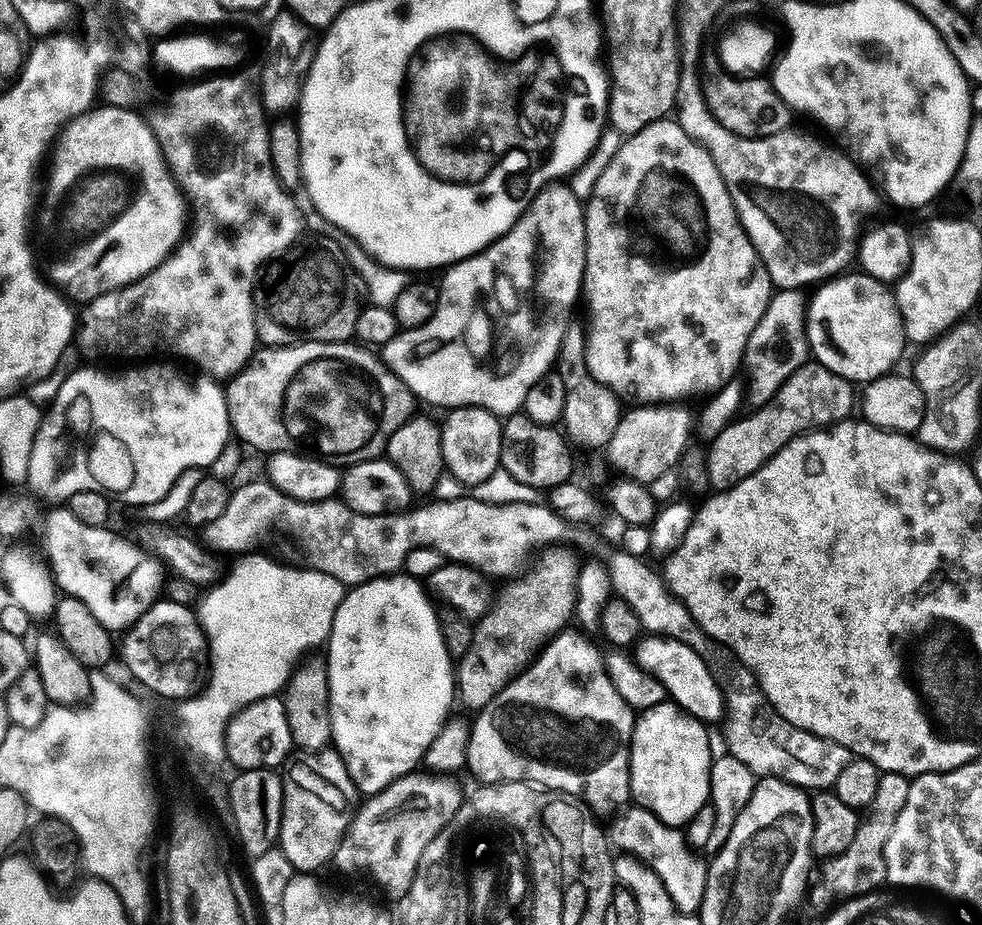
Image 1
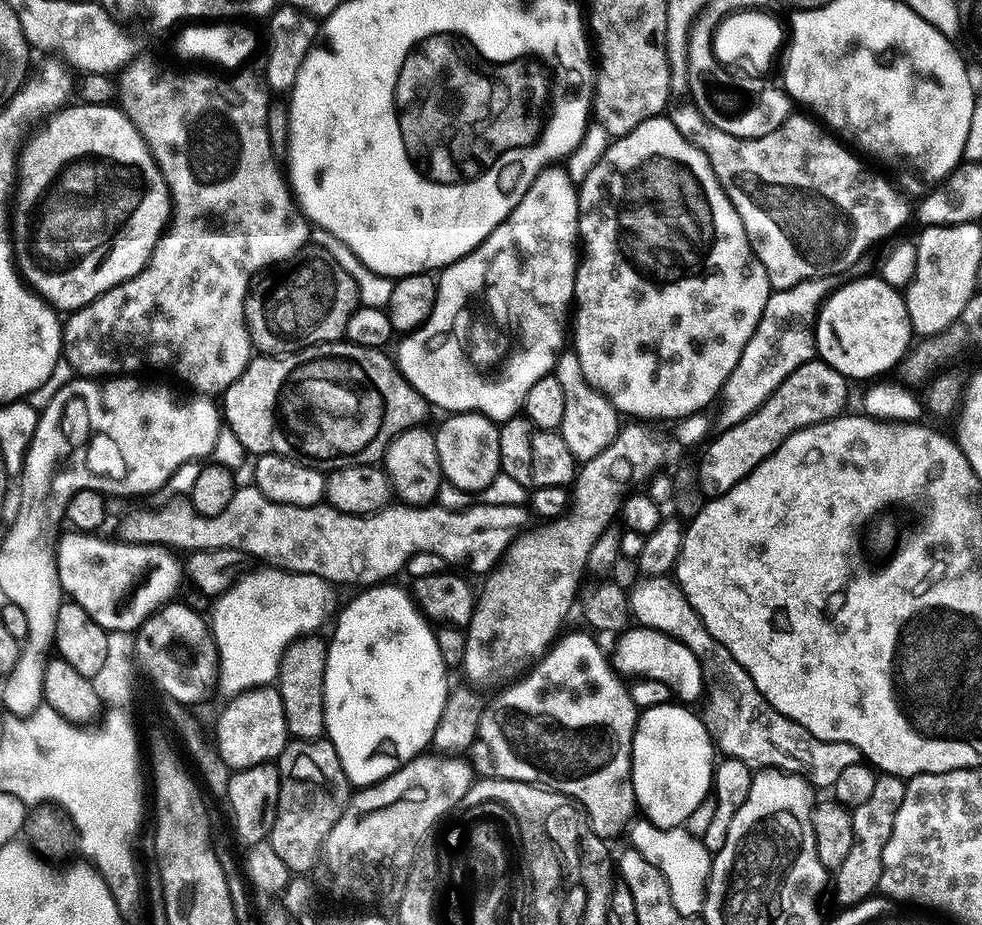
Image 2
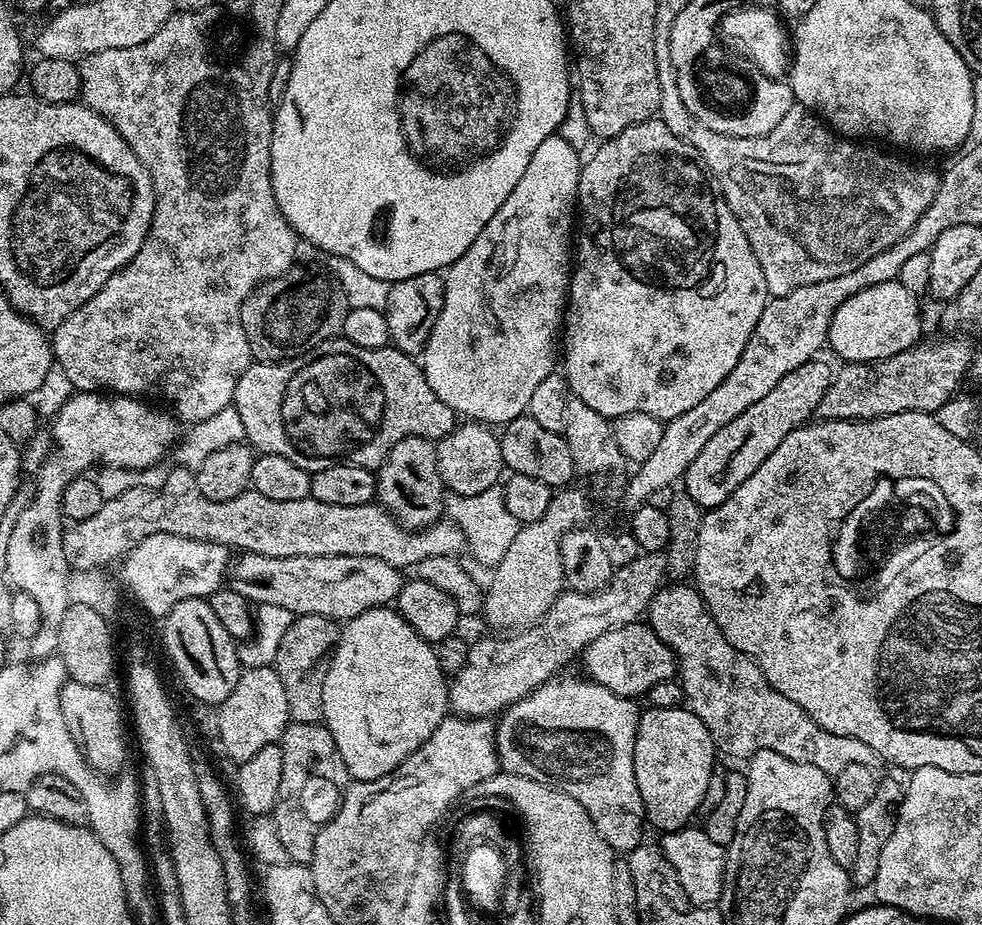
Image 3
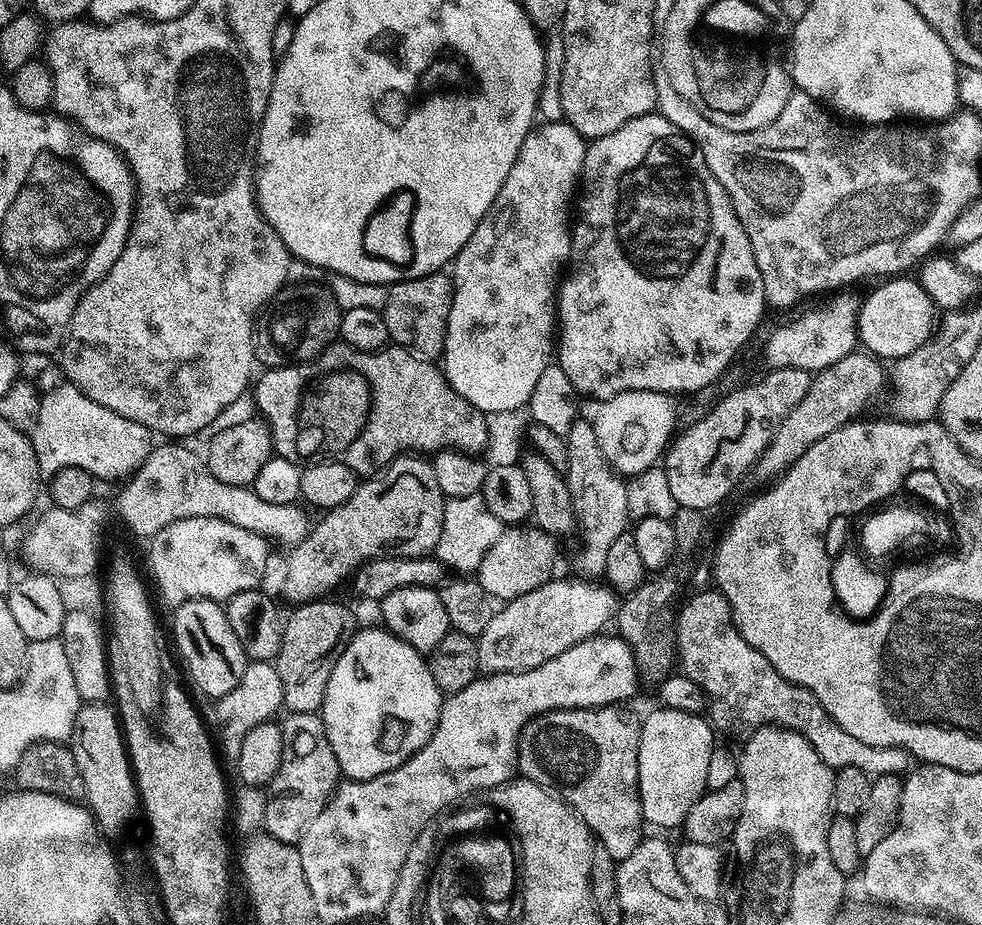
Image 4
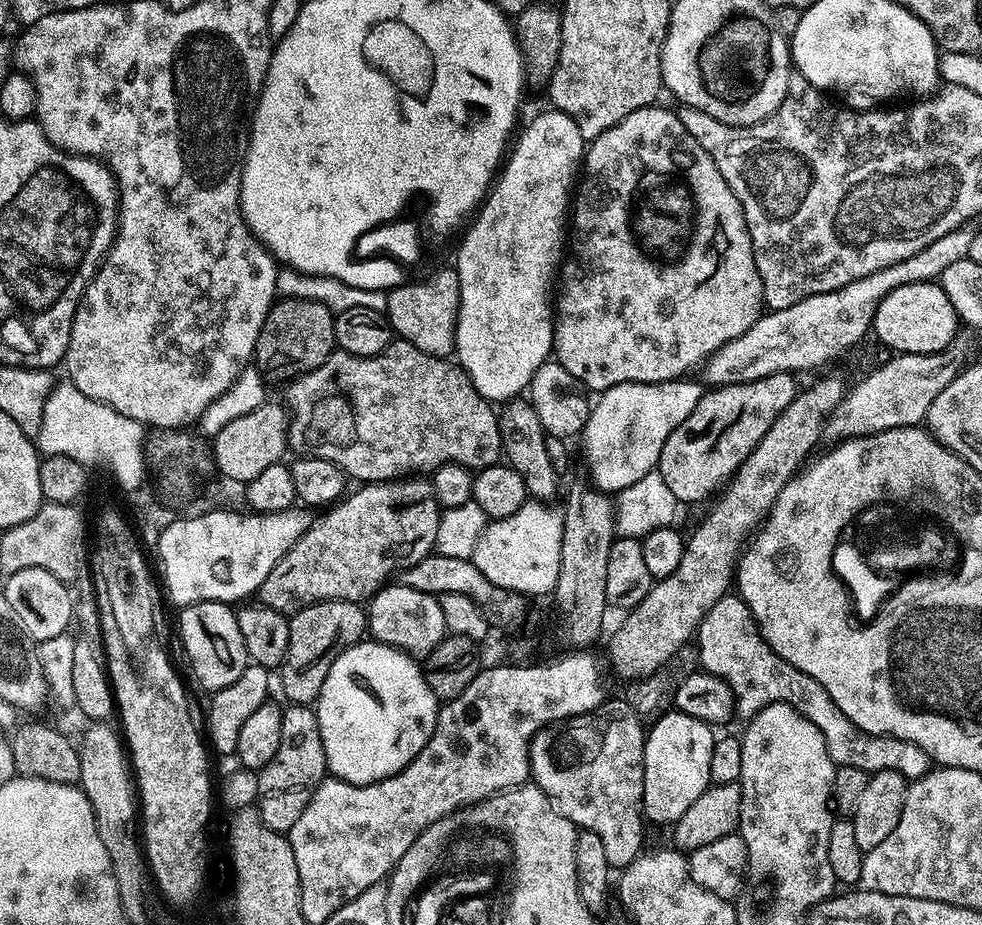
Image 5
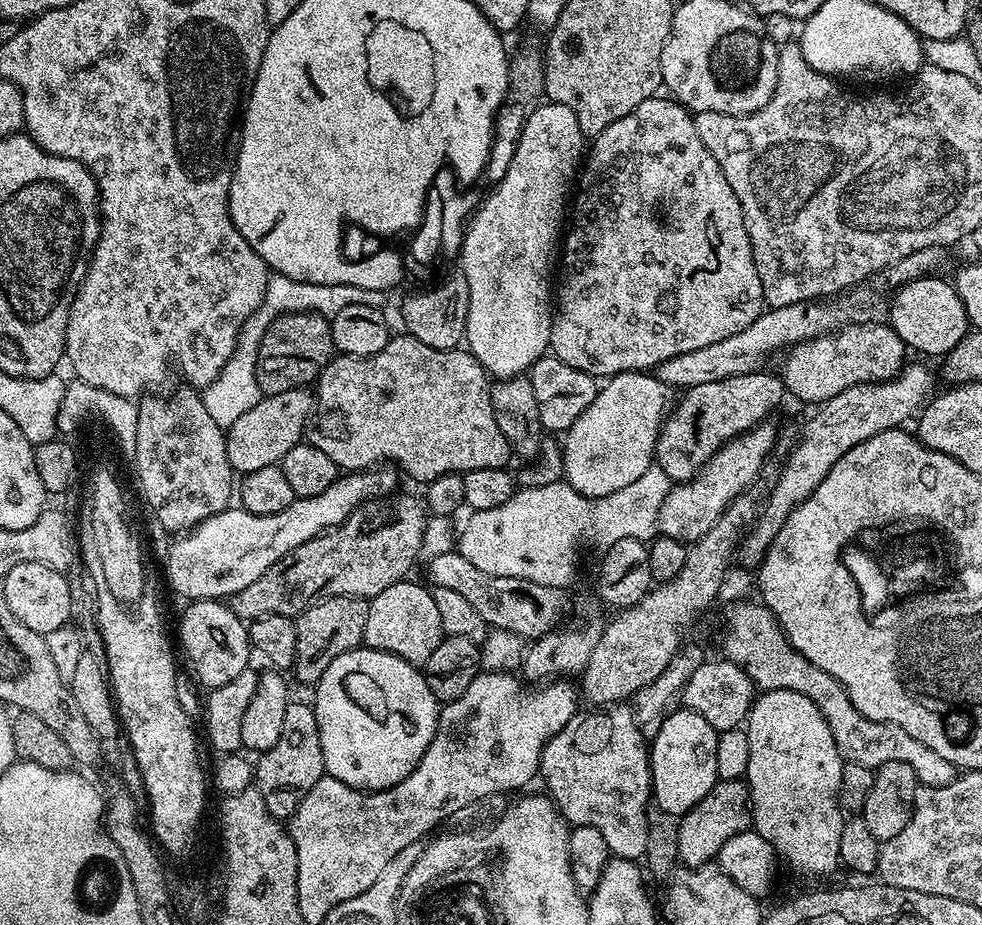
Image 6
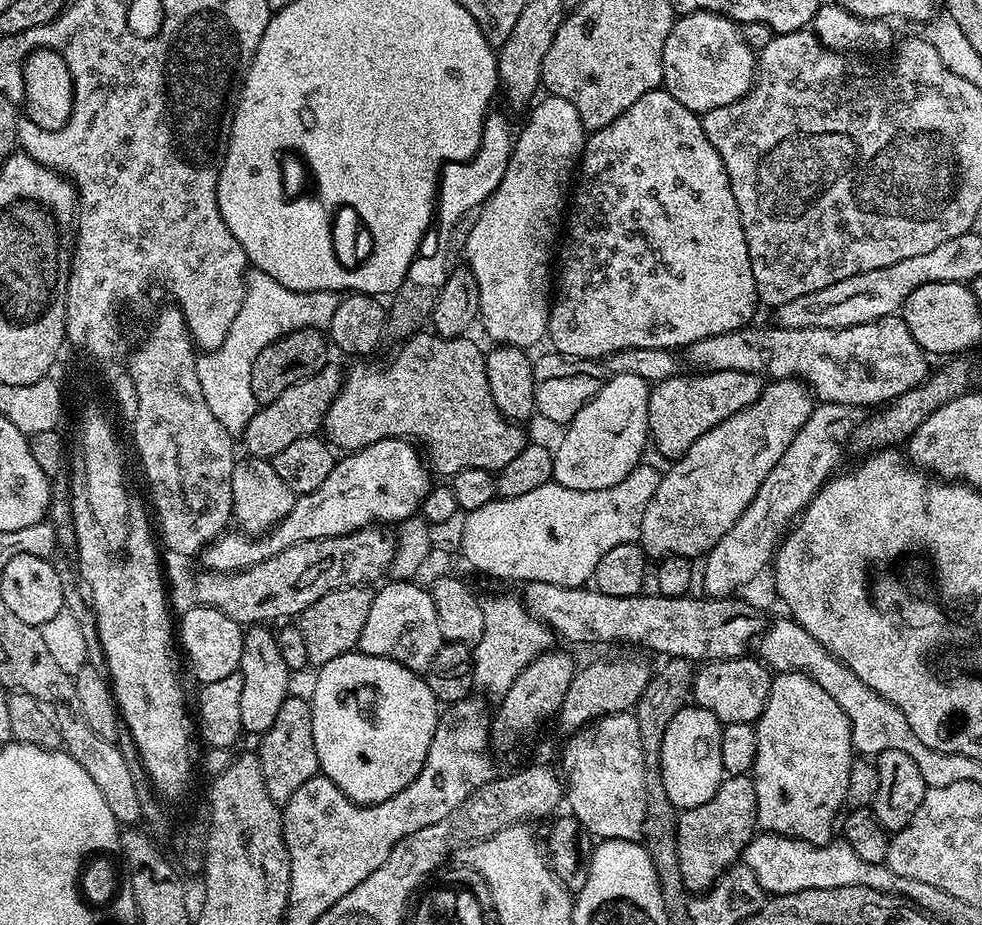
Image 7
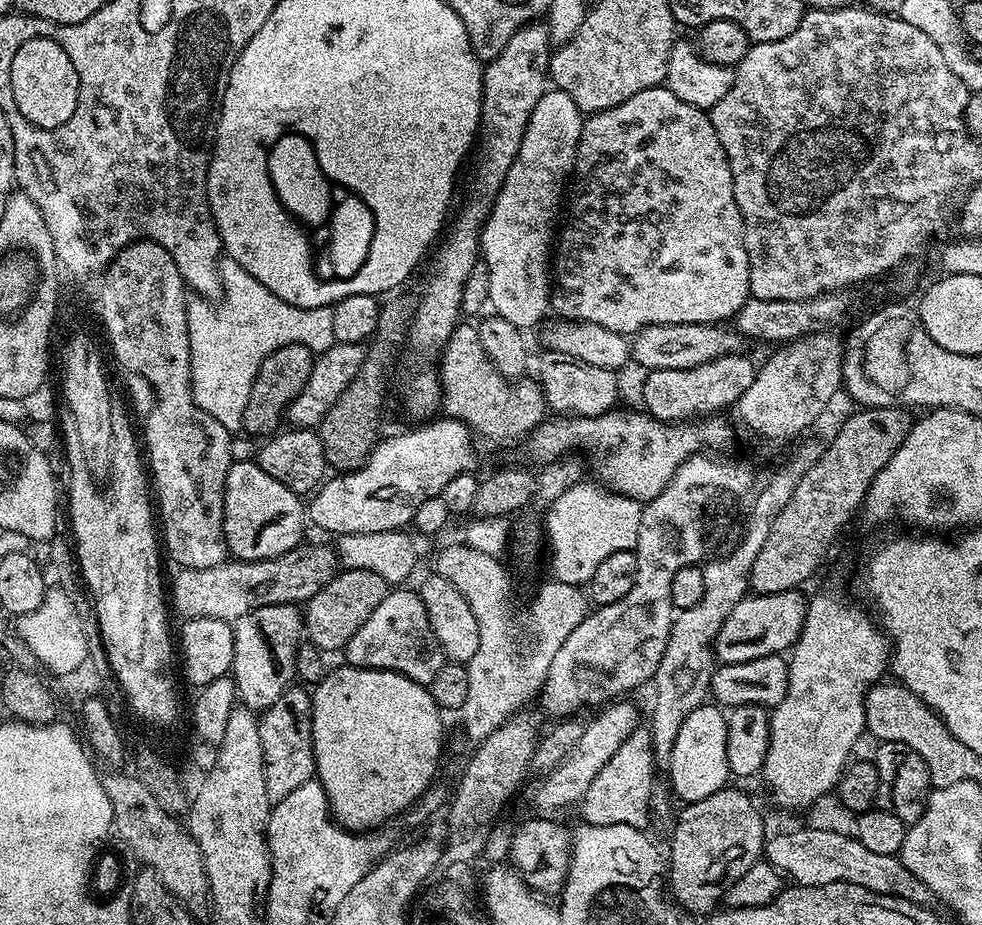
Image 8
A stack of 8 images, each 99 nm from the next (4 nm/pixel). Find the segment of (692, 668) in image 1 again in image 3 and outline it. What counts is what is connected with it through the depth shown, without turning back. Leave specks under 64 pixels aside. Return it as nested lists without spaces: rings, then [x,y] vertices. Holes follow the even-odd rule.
[[[644,622],[627,624],[602,634],[602,638],[594,638],[594,642],[584,647],[583,660],[587,679],[629,698],[643,697],[655,684],[673,679],[678,672],[676,658],[666,642]]]

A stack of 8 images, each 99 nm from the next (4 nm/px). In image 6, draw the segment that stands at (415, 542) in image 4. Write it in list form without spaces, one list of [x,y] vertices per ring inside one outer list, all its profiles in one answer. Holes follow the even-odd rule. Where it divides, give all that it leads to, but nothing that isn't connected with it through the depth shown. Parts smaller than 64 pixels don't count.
[[[400,495],[361,504],[337,528],[302,542],[290,554],[278,558],[262,578],[230,597],[232,613],[245,622],[270,615],[295,618],[323,597],[371,598],[382,594],[386,586],[405,579],[416,560],[421,559],[420,547],[429,513],[419,495]]]

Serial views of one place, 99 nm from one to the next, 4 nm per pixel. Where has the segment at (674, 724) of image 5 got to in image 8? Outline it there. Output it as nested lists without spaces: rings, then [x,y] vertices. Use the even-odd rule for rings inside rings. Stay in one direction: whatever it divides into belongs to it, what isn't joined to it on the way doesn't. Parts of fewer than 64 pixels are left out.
[[[706,702],[694,710],[682,722],[682,730],[678,730],[678,738],[674,741],[674,750],[670,754],[670,762],[666,772],[672,779],[671,791],[677,801],[693,804],[702,798],[710,798],[718,790],[729,783],[730,773],[726,762],[726,730],[728,717],[715,703]]]

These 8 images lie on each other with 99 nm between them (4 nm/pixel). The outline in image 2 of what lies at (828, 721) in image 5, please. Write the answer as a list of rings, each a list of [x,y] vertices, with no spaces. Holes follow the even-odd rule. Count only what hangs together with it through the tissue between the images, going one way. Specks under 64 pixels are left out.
[[[671,575],[649,576],[641,581],[641,584],[633,592],[630,592],[631,615],[637,625],[653,628],[682,642],[698,658],[704,679],[703,695],[706,697],[703,701],[705,704],[702,719],[704,725],[708,727],[708,733],[712,736],[713,745],[719,751],[721,748],[725,757],[746,762],[748,767],[753,770],[763,770],[779,765],[781,763],[780,756],[784,756],[783,767],[785,769],[799,770],[809,784],[817,789],[825,788],[825,790],[831,789],[832,784],[838,782],[838,774],[842,774],[842,770],[861,763],[860,752],[854,746],[850,746],[846,742],[826,742],[814,738],[810,734],[810,730],[806,730],[798,722],[778,714],[778,710],[774,710],[770,706],[770,702],[766,702],[766,698],[762,698],[758,686],[754,686],[748,671],[732,657],[730,650],[726,650],[726,646],[722,646],[722,642],[718,642],[718,638],[714,638],[714,634],[710,634],[710,630],[706,630],[702,618],[698,618],[698,614],[692,609],[686,598],[686,594]]]

